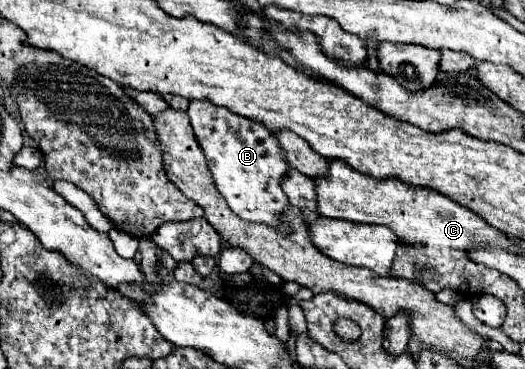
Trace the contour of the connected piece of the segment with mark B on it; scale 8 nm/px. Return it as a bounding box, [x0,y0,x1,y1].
[188,100,290,232]

